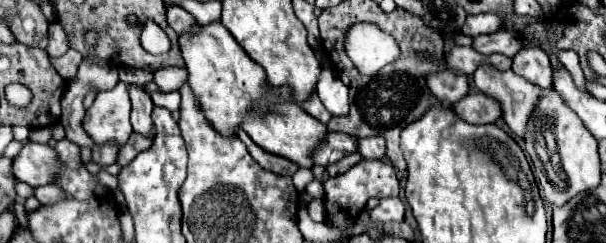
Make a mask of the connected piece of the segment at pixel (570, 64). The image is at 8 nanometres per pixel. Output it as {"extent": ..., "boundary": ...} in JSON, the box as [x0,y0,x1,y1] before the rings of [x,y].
{"extent":[559,51,589,93],"boundary":[[[559,51],[559,57],[561,57],[561,63],[567,67],[567,71],[571,73],[575,87],[583,93],[589,93],[589,89],[585,87],[585,77],[583,77],[583,71],[579,67],[579,57],[575,55],[575,51]]]}

